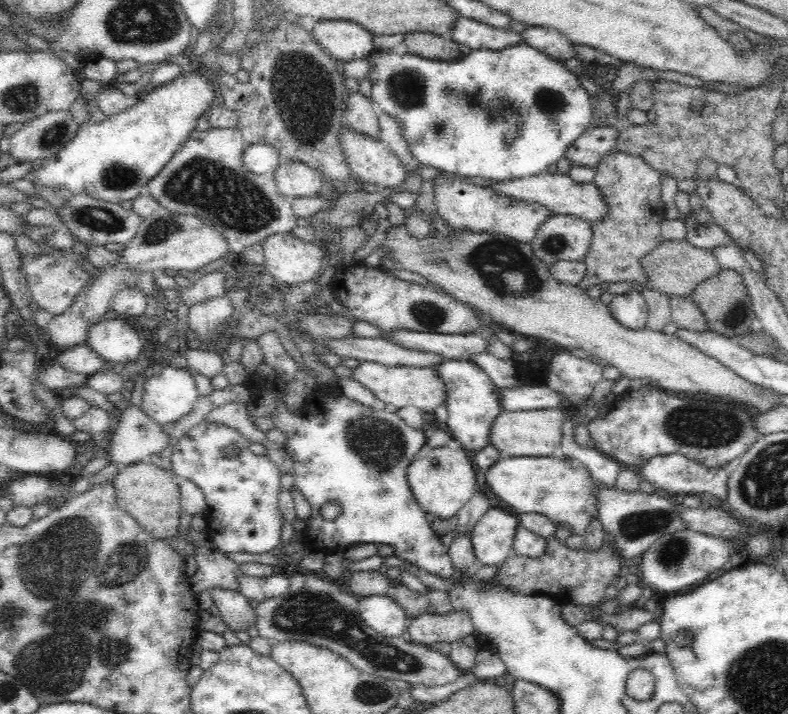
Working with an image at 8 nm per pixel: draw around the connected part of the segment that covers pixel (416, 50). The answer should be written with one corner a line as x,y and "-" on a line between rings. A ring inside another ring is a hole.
412,32
405,34
407,52
424,58
456,60
463,56
459,44
431,32

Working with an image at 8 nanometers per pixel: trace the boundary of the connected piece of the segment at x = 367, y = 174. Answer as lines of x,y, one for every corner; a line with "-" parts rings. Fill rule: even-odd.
343,126
341,142
347,164
360,183
373,184
378,190
400,190
408,180
409,170
380,140
356,135

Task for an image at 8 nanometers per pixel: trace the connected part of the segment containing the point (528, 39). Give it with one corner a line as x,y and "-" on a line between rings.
527,26
520,34
522,42
537,48
542,54
560,61
576,56
573,43
556,29

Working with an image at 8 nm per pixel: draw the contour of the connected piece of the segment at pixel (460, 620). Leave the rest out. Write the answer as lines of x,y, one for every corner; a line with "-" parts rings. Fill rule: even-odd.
455,610
448,616
427,612
411,618
407,626
413,643
432,645
436,642
452,643
457,638
474,634
473,621
468,610

